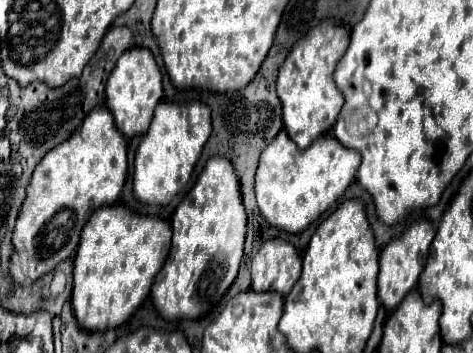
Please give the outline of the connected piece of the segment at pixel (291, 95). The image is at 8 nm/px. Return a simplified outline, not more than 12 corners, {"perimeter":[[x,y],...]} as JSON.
{"perimeter":[[321,20],[277,74],[289,138],[305,150],[345,104],[333,70],[349,30]]}

